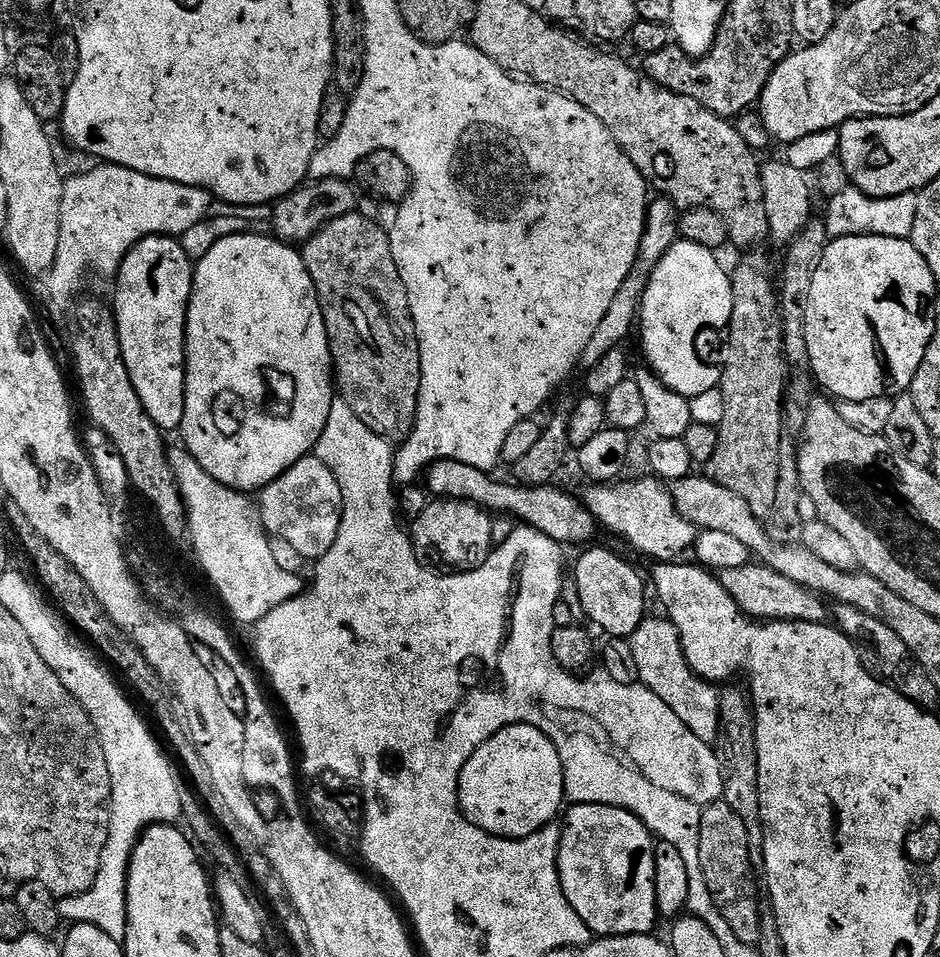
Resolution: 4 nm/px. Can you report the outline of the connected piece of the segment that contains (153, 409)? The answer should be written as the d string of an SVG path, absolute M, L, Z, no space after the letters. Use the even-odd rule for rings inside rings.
M151 236L145 240L140 240L130 250L130 254L126 254L126 258L122 262L119 272L114 277L116 283L116 304L114 303L114 315L116 318L116 329L118 330L118 338L122 346L122 358L126 362L126 374L130 374L130 382L134 382L134 390L138 390L138 398L142 402L142 410L146 410L146 414L150 418L150 422L154 422L154 426L158 426L160 431L165 434L179 433L182 426L182 418L186 410L186 341L188 339L188 303L192 297L192 274L194 271L193 261L189 260L186 250L180 244L179 239L170 236Z

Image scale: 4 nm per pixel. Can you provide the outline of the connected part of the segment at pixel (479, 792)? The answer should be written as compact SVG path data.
M512 724L494 734L494 738L462 766L460 808L470 823L489 836L500 836L504 840L533 836L553 823L565 804L562 758L558 758L554 742L529 724Z

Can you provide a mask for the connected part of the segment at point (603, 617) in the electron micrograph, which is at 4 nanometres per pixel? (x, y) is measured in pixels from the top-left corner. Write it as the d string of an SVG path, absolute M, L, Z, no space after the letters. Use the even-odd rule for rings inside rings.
M591 548L584 550L589 550L589 552L584 552L577 558L576 573L574 573L584 615L589 621L592 619L608 636L631 638L634 630L638 630L638 626L646 619L646 612L644 612L644 580L640 577L639 570L634 565L627 564L618 553L611 552L608 548Z

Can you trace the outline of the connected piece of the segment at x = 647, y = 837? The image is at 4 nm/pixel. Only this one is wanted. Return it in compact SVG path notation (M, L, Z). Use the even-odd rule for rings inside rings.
M574 804L567 812L558 850L558 874L566 902L597 937L649 935L658 921L654 894L657 841L652 833L625 808Z

